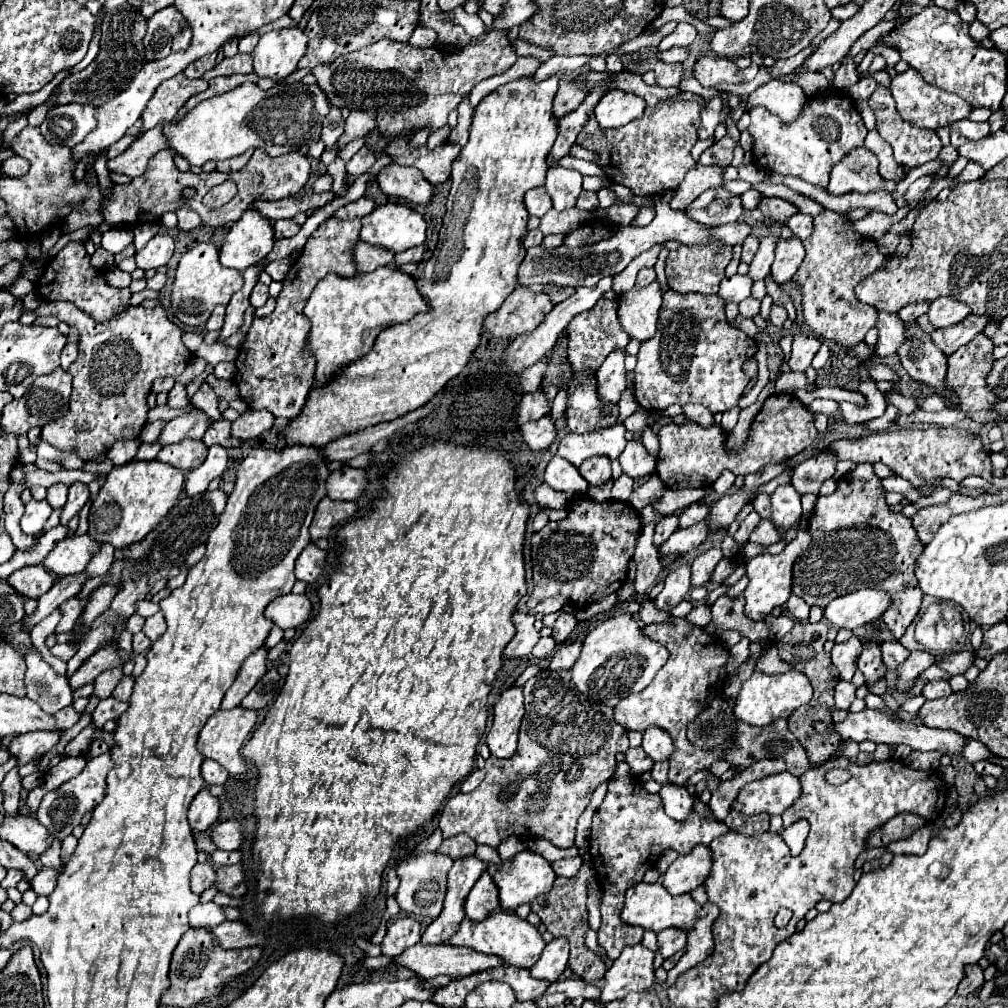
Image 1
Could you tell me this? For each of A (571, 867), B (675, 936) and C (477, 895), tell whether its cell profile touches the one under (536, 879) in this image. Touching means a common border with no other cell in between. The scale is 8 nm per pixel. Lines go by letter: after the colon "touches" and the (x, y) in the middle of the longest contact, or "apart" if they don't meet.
A: touches (553, 870)
B: apart
C: touches (495, 884)

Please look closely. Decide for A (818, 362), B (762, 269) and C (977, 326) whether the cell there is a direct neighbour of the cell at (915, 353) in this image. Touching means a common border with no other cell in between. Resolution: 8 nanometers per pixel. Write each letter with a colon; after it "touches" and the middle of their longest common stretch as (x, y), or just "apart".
A: apart
B: apart
C: touches (937, 347)

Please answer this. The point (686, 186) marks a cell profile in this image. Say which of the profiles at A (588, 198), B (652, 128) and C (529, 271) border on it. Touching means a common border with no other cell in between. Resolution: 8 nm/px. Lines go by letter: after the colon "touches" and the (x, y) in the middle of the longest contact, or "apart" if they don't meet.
A: apart
B: touches (683, 177)
C: touches (671, 207)

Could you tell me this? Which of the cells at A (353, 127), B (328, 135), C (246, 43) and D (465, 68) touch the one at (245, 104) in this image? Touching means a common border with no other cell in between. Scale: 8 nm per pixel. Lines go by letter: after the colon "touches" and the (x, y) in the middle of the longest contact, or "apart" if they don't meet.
A: apart
B: touches (323, 120)
C: apart
D: touches (323, 92)

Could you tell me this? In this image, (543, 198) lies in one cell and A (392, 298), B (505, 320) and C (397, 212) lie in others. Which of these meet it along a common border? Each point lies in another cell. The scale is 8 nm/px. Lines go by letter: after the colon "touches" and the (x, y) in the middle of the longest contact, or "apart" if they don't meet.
A: apart
B: apart
C: apart

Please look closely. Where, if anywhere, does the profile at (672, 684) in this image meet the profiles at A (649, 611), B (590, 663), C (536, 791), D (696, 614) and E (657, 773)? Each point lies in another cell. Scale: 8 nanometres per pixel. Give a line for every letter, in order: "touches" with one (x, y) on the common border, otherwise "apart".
A: touches (659, 623)
B: touches (656, 672)
C: touches (617, 721)
D: touches (692, 624)
E: touches (667, 771)

